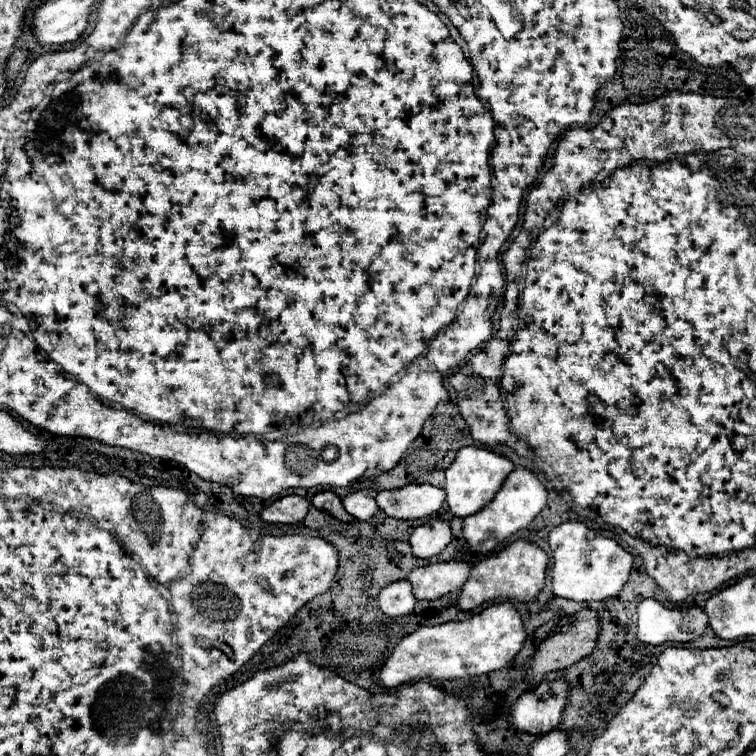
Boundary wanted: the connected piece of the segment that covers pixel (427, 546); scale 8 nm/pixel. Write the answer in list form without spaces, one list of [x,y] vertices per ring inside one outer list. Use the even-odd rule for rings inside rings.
[[[434,520],[430,524],[418,526],[410,536],[412,554],[418,558],[438,556],[452,542],[452,530],[448,522]]]

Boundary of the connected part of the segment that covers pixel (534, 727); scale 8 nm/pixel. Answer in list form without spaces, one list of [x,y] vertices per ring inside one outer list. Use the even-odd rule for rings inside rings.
[[[544,680],[524,692],[510,708],[512,726],[528,734],[548,734],[558,728],[568,704],[568,680]]]

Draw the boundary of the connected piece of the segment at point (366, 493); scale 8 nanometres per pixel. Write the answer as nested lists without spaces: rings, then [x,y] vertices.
[[[358,490],[342,498],[342,504],[350,516],[356,520],[370,520],[378,512],[376,504],[376,492],[374,490]]]

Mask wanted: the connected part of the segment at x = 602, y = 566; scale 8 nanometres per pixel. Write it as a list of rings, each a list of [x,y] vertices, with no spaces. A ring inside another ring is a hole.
[[[564,522],[556,526],[548,536],[550,550],[554,554],[552,566],[552,590],[554,596],[574,602],[594,602],[618,596],[628,582],[634,556],[626,552],[612,538],[604,538],[590,530],[584,522]]]

